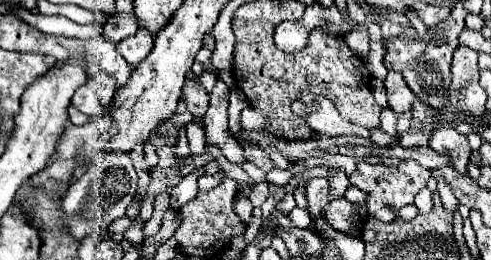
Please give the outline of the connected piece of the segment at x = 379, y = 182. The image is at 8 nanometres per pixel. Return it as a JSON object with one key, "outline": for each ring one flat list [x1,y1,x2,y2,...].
{"outline":[[359,159,357,161,357,171,349,177,349,181,351,181,351,185,355,185,355,187,359,187,359,189,363,189,367,193,367,213,369,215,377,217,377,219,381,219,385,223,391,223,397,217,399,209,405,207,407,203,411,203,415,193,425,187,429,177,431,177,429,169,421,167,413,159,401,161,399,167,371,165,371,163,365,163,365,161]]}

